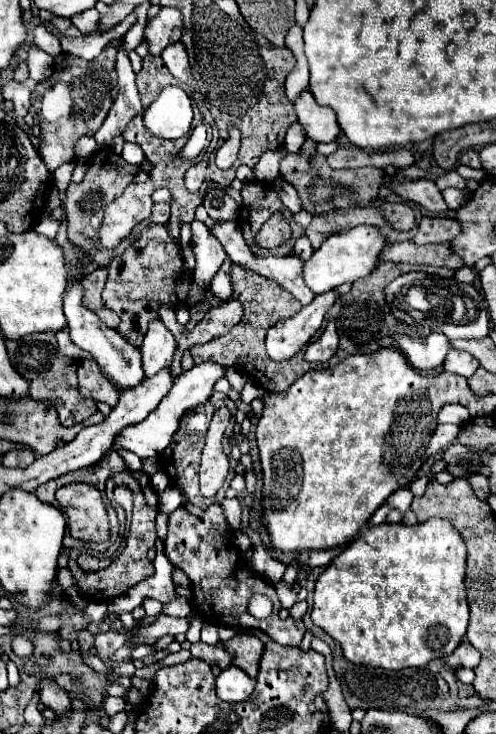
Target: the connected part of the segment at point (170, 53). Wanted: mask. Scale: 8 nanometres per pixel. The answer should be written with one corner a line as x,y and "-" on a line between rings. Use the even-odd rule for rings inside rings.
171,43
163,53
161,53
167,69
171,71
171,75
183,83
187,83
191,79
191,69
189,69
189,61
187,61
187,53
183,49
183,43

